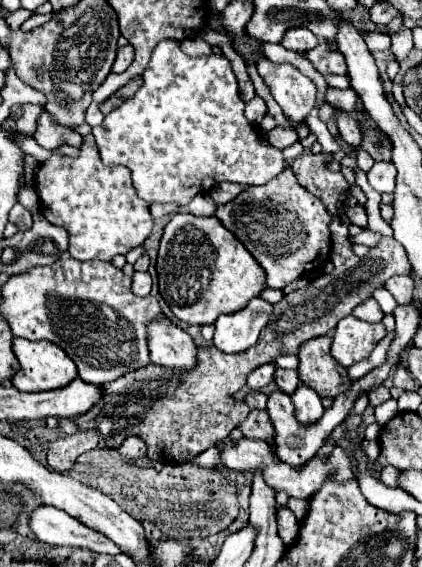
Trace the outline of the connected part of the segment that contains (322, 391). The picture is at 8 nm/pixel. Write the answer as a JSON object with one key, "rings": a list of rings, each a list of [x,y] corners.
{"rings":[[[328,336],[304,342],[298,360],[300,380],[314,388],[322,398],[336,398],[350,390],[348,386],[352,386],[352,378],[348,378],[348,370],[332,358]]]}

